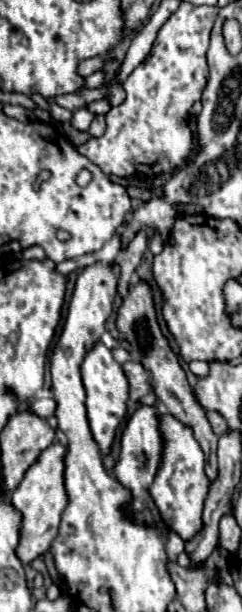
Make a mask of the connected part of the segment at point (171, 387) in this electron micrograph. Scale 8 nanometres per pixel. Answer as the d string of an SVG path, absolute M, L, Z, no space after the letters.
M137 281L133 287L123 297L123 303L117 311L117 329L121 337L129 343L129 355L133 361L139 361L149 373L151 373L151 383L157 399L167 407L167 411L179 419L183 425L187 425L195 439L199 441L203 453L205 453L205 473L209 479L217 477L217 441L219 437L211 431L211 425L207 421L205 411L199 407L199 403L193 397L193 389L187 383L185 371L173 353L167 337L163 335L159 321L157 321L157 309L155 309L155 295L153 289L147 281Z

